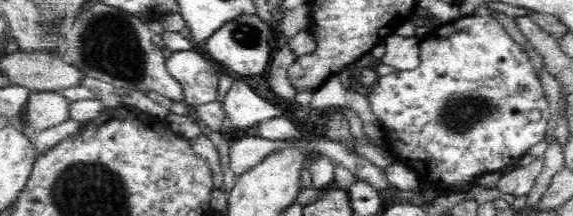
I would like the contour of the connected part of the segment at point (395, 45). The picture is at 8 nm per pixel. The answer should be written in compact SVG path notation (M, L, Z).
M391 34L384 42L385 53L381 57L381 63L395 68L395 71L409 71L416 69L420 62L420 39L416 36L405 38Z

